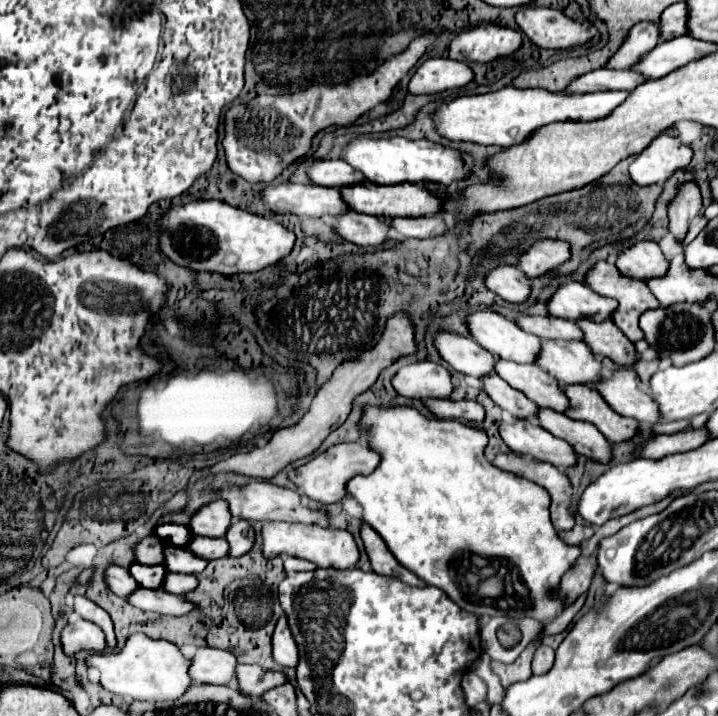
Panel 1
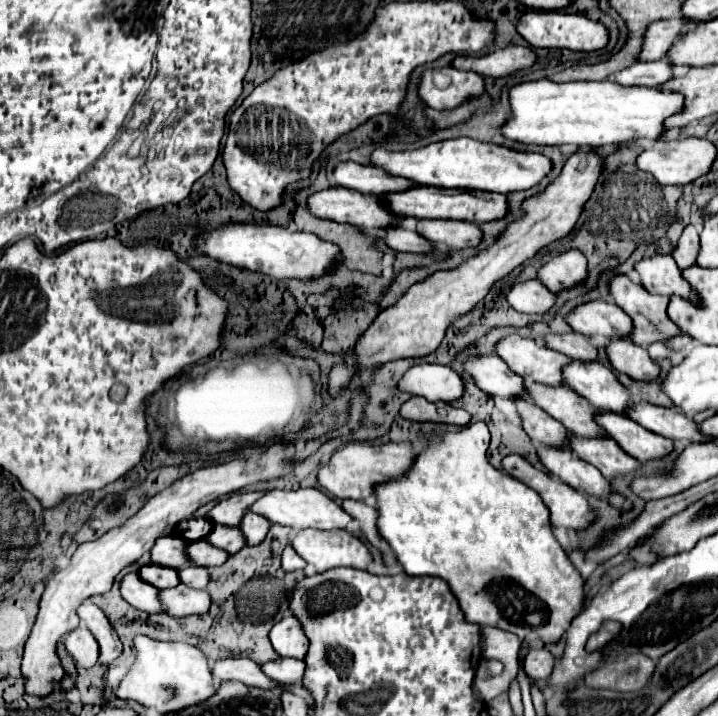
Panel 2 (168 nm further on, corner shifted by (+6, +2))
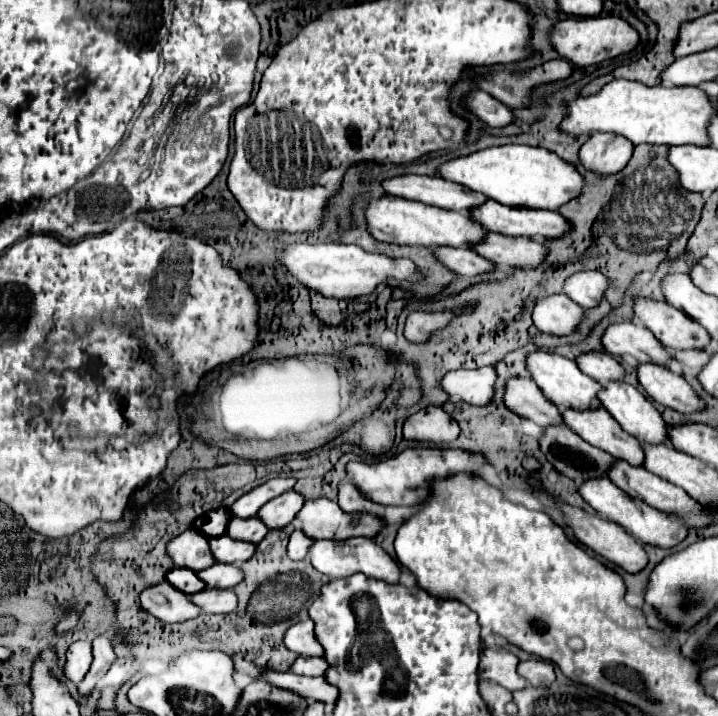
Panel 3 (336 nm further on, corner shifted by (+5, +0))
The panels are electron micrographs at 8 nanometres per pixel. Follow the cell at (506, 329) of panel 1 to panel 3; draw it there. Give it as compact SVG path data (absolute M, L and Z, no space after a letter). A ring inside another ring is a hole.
M534 350L526 354L526 370L530 372L532 380L538 384L538 388L542 390L542 394L558 408L578 408L578 410L586 410L586 408L596 408L600 406L596 400L596 392L598 392L598 382L592 380L590 376L586 376L574 360L568 360L560 354L554 352L546 352L546 350Z

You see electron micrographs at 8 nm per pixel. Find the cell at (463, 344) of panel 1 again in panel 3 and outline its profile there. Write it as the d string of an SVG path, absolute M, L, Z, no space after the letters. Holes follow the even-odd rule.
M512 376L504 384L504 404L522 418L534 420L538 426L562 422L560 410L542 396L540 388L528 376Z

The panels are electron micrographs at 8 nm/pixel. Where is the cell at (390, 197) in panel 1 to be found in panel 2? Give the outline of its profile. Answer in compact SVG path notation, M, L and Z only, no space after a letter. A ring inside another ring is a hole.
M419 186L405 192L385 194L387 206L399 214L399 216L413 216L413 218L453 218L453 220L469 220L475 224L485 224L493 220L501 220L509 212L507 196L493 194L493 192L481 192L481 190L445 190L445 188L433 188L433 186Z

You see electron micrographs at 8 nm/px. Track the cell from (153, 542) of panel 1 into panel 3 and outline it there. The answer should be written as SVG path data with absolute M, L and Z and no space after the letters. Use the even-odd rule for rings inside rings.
M186 530L180 536L172 538L166 544L166 554L176 568L188 568L192 572L204 570L216 562L214 556L210 556L208 538L196 530Z

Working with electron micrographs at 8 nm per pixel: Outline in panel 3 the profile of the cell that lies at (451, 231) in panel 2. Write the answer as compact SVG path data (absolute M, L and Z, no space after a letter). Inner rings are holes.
M486 232L482 240L470 244L468 248L490 262L498 262L510 268L534 268L546 254L546 248L540 242L534 242L526 236L506 236L498 232Z

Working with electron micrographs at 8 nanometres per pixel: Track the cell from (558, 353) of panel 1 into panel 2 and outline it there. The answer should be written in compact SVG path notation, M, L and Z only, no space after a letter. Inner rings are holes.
M573 362L563 370L565 384L587 398L597 410L611 410L625 416L625 408L633 402L629 390L601 362Z

